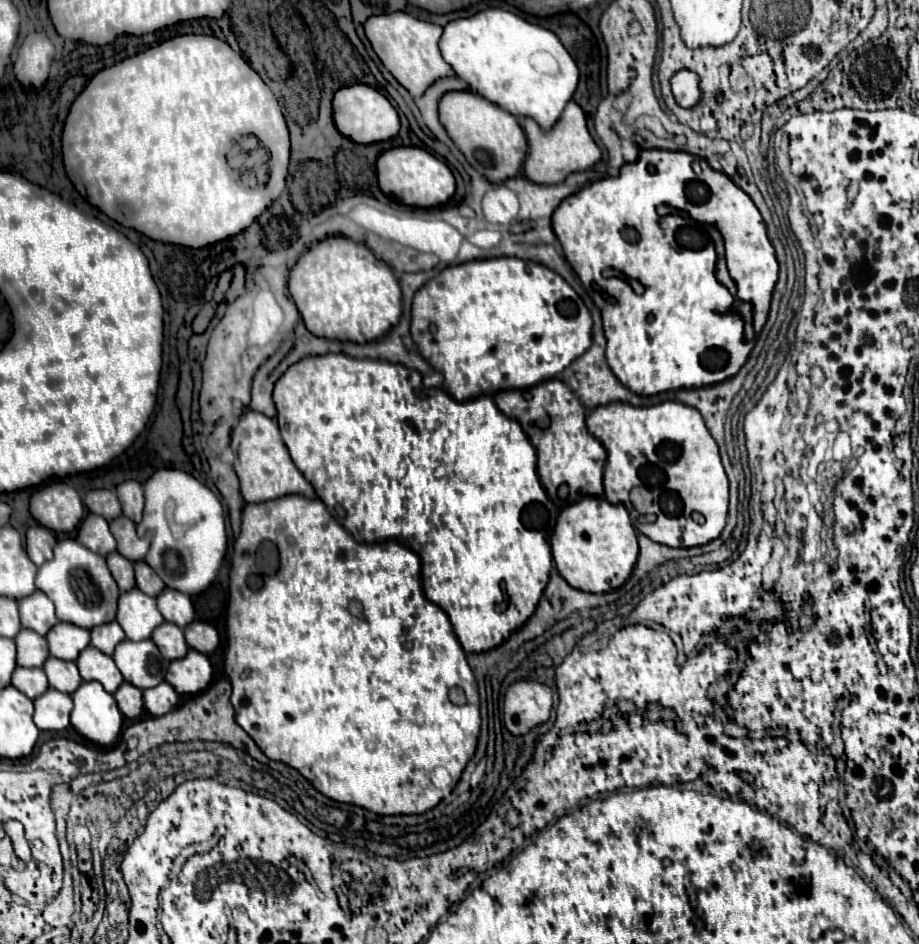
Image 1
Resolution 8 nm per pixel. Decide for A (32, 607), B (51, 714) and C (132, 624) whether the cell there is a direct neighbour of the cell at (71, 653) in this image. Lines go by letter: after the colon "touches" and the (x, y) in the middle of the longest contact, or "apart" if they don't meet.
A: touches (51, 628)
B: apart
C: apart

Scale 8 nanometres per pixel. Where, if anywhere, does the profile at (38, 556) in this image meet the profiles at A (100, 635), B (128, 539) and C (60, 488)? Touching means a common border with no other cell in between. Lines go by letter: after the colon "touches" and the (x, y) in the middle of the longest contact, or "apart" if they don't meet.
A: apart
B: apart
C: touches (48, 528)

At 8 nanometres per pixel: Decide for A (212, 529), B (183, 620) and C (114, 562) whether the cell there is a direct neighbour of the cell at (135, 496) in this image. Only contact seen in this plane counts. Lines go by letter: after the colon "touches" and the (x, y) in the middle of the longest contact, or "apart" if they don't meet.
A: touches (144, 505)
B: apart
C: apart

